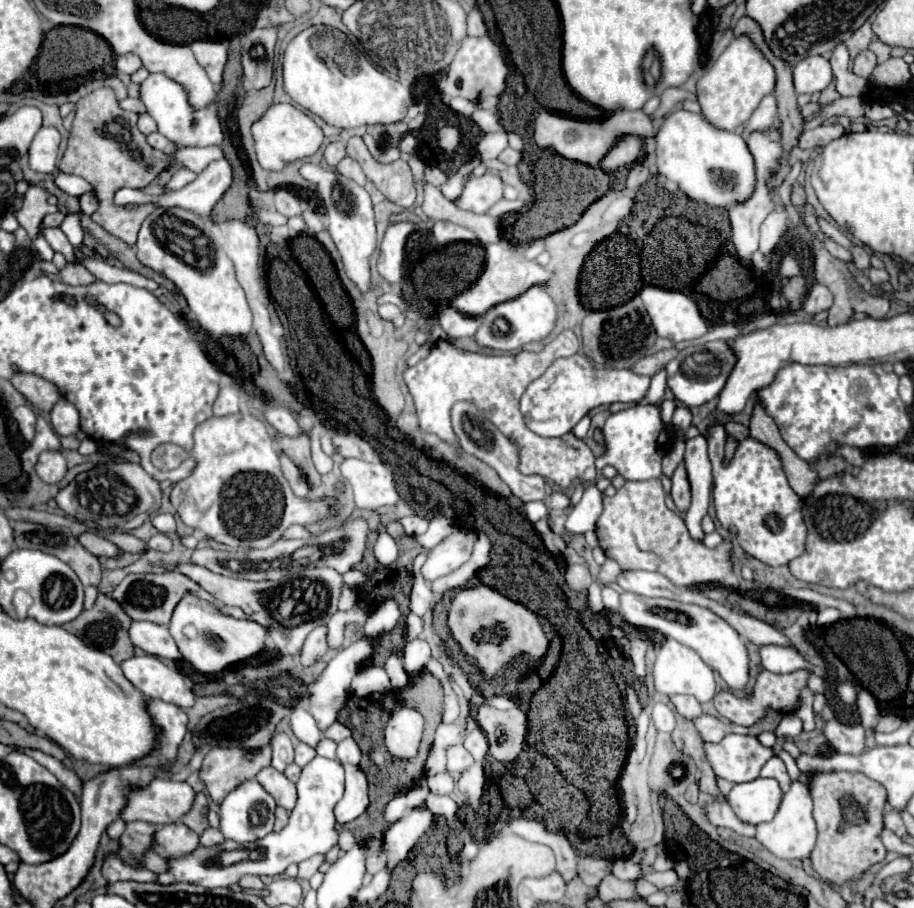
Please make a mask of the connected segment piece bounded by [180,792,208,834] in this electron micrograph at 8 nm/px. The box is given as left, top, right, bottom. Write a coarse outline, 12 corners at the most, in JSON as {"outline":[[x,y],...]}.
{"outline":[[198,792],[180,820],[202,834],[208,828],[208,798]]}

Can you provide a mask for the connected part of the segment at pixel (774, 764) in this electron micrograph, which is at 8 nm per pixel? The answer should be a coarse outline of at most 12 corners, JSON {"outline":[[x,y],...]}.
{"outline":[[776,756],[762,766],[762,778],[778,780],[782,792],[792,784]]}

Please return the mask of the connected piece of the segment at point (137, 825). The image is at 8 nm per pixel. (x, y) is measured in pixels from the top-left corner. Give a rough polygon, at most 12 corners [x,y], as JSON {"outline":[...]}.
{"outline":[[126,822],[118,850],[124,862],[140,866],[152,846],[152,824]]}

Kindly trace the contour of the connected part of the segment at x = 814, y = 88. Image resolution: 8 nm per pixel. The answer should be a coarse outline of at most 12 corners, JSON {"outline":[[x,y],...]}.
{"outline":[[804,58],[794,66],[798,94],[814,94],[832,82],[830,62]]}

